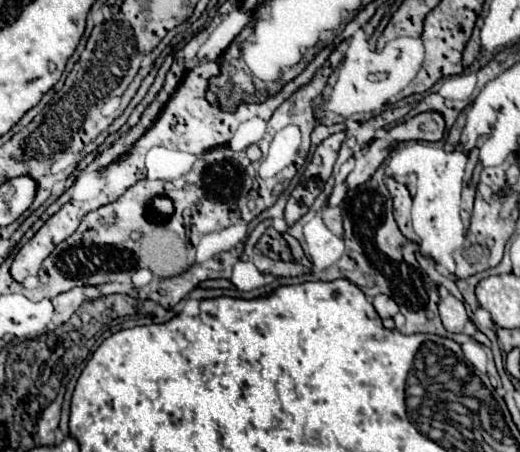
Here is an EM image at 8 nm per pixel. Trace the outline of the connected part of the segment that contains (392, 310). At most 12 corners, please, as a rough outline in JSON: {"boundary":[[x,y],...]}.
{"boundary":[[383,294],[373,298],[381,318],[393,318],[399,312],[395,300]]}

